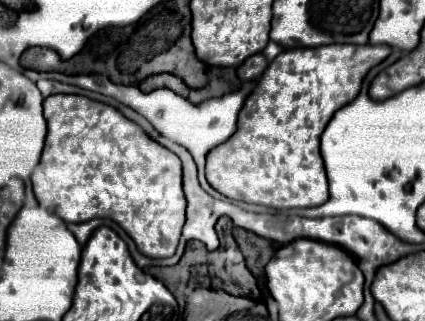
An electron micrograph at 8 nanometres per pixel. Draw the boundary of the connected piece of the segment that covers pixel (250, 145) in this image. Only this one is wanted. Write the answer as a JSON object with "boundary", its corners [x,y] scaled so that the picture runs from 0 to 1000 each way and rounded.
{"boundary":[[[772,137],[744,150],[664,156],[621,218],[607,268],[560,355],[560,405],[485,486],[485,561],[504,592],[546,623],[612,636],[649,654],[753,642],[772,623],[772,567],[753,486],[753,417],[795,336],[847,287],[861,224],[918,168],[908,137]]]}

